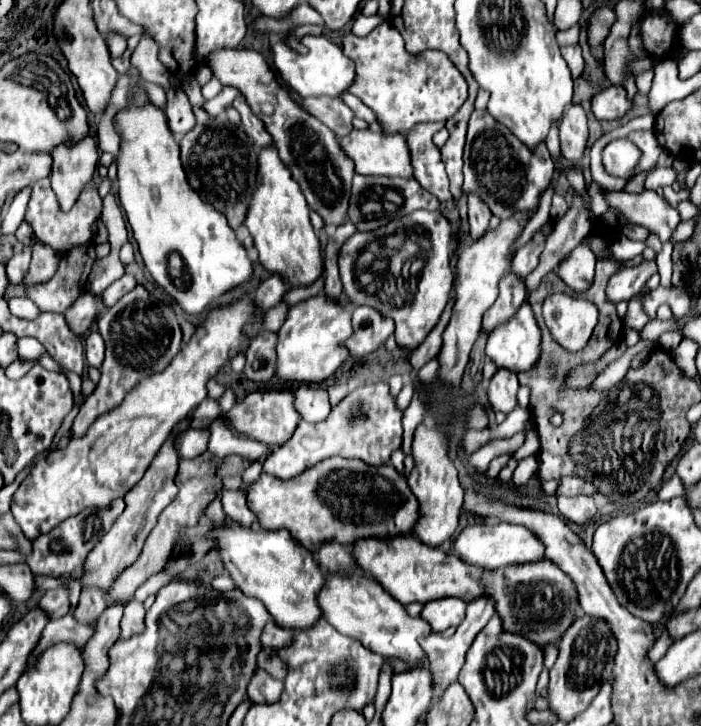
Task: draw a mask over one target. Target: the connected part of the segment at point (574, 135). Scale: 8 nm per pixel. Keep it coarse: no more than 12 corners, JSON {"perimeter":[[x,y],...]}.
{"perimeter":[[581,105],[563,113],[561,153],[579,159],[587,143],[587,115]]}

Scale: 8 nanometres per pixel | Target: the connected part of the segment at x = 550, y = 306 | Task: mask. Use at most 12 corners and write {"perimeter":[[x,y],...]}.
{"perimeter":[[553,293],[545,325],[567,351],[587,345],[597,305]]}

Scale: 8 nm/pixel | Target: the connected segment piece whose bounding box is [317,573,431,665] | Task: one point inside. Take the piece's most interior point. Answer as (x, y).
(356, 605)

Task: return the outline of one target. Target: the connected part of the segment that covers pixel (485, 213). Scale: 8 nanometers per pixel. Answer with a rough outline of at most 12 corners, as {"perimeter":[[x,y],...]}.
{"perimeter":[[467,193],[469,233],[479,239],[491,211],[477,193]]}

